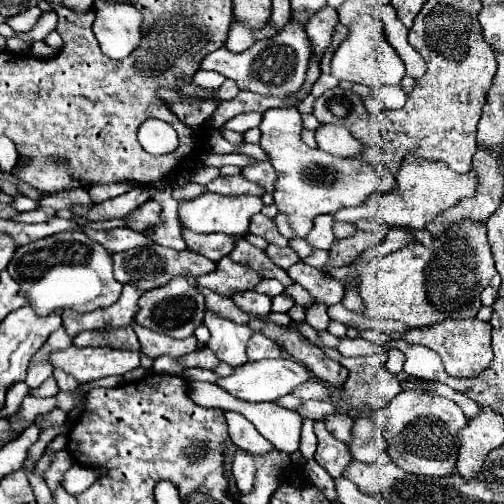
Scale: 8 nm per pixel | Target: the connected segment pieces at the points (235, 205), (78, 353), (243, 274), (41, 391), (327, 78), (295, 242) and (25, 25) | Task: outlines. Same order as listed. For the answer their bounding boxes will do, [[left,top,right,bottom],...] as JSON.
[[178,192,262,236],[50,347,140,384],[196,256,262,296],[31,376,58,398],[312,74,338,98],[289,237,312,260],[8,8,42,32]]

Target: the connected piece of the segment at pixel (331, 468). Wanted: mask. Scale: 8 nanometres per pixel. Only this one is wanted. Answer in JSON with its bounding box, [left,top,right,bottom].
[314,420,352,478]

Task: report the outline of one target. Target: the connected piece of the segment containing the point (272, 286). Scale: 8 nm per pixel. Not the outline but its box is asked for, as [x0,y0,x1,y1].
[254,278,284,298]

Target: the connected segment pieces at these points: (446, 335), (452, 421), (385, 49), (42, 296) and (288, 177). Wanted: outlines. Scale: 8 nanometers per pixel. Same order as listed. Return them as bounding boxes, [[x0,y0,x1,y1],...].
[[402,318,494,376],[372,388,468,476],[332,14,404,88],[8,230,122,316],[258,108,396,236]]

